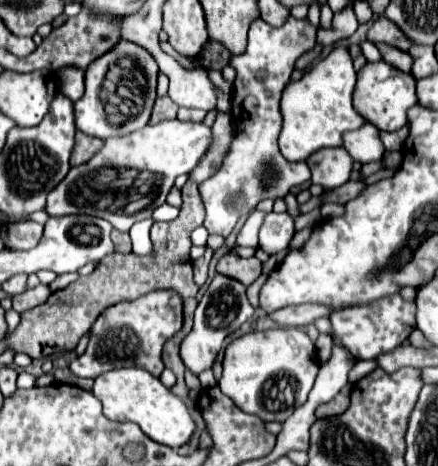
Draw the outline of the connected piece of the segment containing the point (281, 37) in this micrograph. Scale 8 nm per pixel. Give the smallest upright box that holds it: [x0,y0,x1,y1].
[200,19,316,237]

